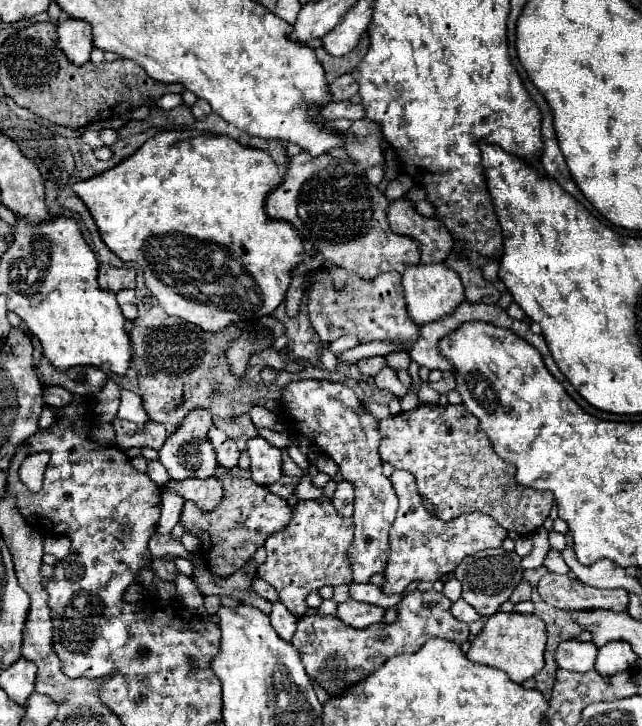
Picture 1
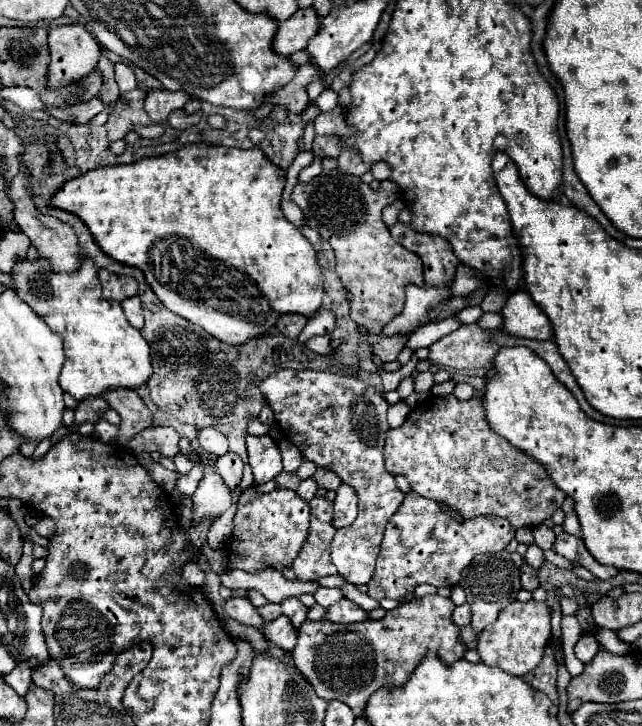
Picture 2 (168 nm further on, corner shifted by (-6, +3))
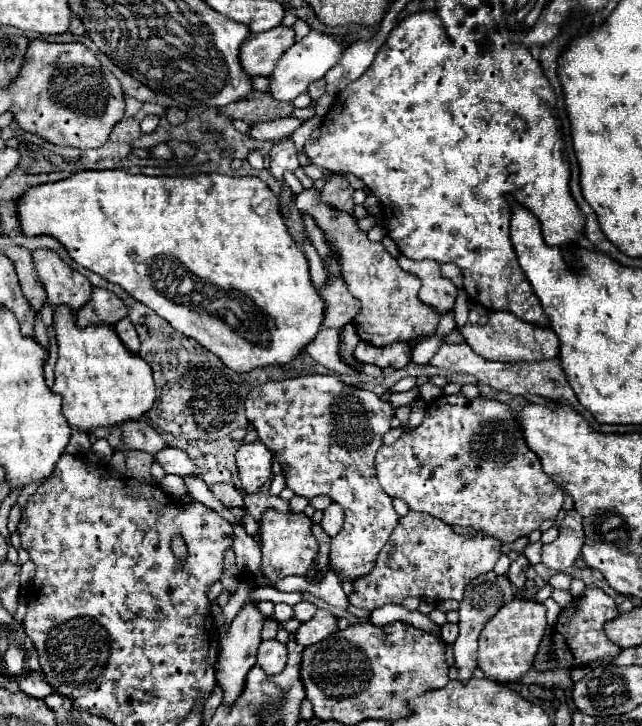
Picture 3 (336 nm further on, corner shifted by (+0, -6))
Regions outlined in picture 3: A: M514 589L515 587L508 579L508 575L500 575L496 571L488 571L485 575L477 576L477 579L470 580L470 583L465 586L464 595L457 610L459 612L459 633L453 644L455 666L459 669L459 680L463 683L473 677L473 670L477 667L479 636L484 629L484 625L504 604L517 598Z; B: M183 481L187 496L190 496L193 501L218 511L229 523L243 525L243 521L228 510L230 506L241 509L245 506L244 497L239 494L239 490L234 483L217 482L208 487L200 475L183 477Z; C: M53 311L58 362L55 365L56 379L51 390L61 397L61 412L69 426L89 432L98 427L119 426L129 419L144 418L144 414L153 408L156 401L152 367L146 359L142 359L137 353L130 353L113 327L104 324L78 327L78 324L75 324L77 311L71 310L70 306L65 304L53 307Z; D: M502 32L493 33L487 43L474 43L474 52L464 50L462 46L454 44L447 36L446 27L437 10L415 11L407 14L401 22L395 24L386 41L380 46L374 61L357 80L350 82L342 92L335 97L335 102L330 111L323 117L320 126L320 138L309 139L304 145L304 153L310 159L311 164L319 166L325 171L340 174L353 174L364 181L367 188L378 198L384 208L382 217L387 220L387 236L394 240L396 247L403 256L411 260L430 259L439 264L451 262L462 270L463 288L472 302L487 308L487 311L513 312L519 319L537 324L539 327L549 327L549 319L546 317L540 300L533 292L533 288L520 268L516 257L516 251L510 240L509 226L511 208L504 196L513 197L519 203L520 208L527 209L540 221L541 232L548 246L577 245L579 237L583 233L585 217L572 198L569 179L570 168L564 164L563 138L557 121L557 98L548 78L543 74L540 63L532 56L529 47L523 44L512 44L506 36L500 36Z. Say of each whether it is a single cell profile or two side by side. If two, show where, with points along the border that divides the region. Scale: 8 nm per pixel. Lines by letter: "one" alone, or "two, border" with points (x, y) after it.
A: one
B: two, border (210, 487), (211, 493), (227, 507)
C: one
D: one

